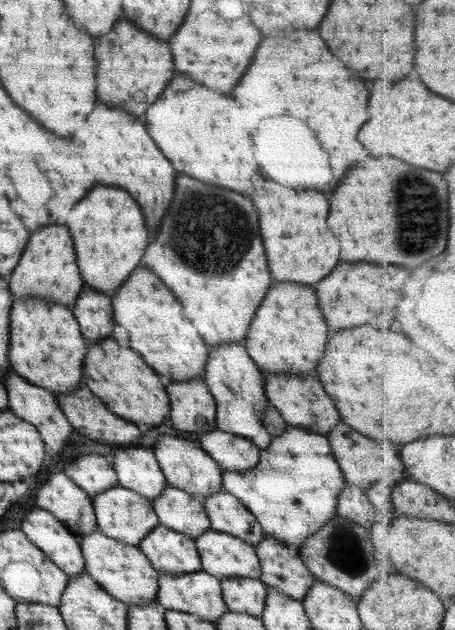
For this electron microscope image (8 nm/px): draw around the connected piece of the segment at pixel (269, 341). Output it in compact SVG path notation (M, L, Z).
M272 282L248 328L242 342L252 362L263 372L309 376L322 360L322 352L328 340L328 326L316 304L312 288L294 284Z

